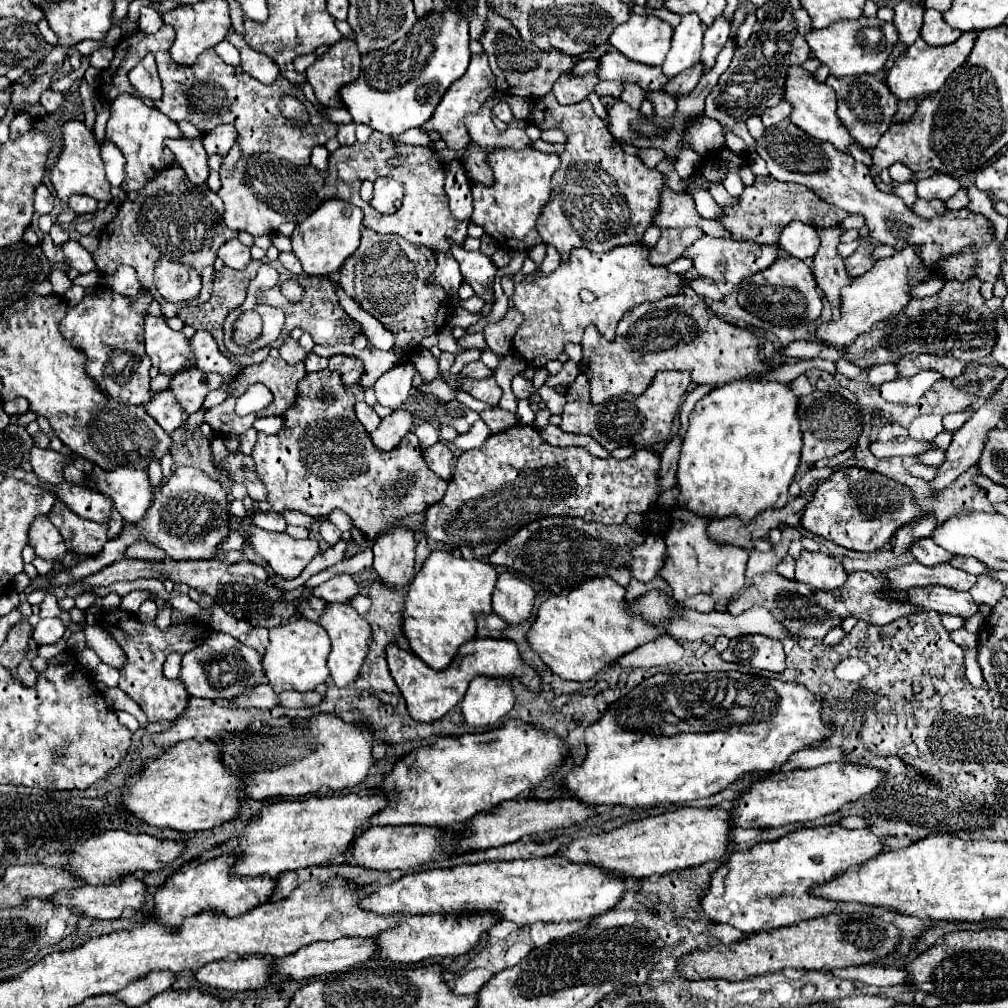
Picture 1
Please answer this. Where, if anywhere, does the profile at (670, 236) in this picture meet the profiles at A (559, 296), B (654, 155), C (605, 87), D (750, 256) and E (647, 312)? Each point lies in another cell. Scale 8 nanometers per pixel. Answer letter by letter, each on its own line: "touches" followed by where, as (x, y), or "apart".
A: touches (654, 263)
B: apart
C: apart
D: touches (692, 243)
E: apart

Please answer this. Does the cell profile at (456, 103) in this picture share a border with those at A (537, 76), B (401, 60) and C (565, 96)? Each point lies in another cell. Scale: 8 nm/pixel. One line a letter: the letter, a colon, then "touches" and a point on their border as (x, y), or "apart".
A: touches (491, 71)
B: touches (446, 91)
C: apart

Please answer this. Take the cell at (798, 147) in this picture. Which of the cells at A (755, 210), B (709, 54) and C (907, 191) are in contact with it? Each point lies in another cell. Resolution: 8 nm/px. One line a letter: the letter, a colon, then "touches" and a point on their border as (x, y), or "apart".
A: touches (812, 190)
B: apart
C: touches (902, 200)

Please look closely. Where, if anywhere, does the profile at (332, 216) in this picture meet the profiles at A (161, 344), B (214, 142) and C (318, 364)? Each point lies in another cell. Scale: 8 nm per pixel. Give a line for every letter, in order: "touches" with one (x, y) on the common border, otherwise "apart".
A: apart
B: apart
C: apart

